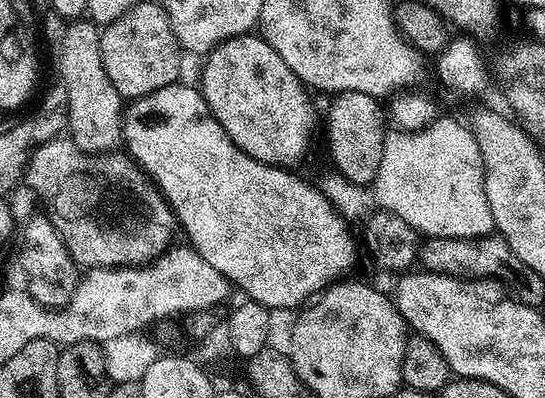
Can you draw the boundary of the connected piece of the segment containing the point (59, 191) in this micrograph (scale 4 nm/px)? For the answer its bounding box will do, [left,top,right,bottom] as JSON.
[24,136,176,268]

